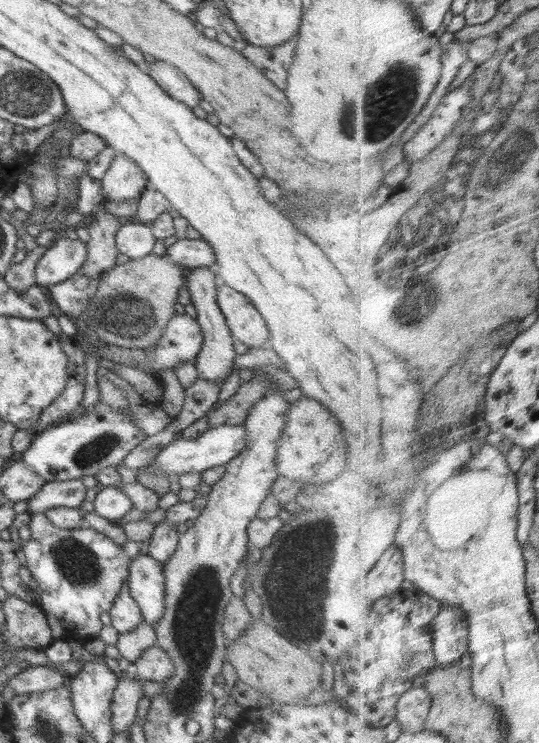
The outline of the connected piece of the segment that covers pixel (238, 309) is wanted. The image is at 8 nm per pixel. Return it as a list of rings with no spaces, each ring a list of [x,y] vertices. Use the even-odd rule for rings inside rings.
[[[218,283],[216,300],[234,339],[251,348],[268,345],[270,333],[266,321],[246,296]]]

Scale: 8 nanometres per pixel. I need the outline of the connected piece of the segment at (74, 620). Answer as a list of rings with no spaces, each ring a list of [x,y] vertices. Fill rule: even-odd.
[[[43,512],[32,514],[27,525],[30,527],[31,537],[23,544],[22,550],[26,557],[27,569],[41,590],[40,608],[46,616],[54,615],[59,620],[68,638],[79,643],[95,638],[103,627],[100,614],[109,612],[121,586],[127,582],[132,559],[148,553],[149,541],[136,542],[128,538],[125,545],[116,545],[112,539],[88,525],[74,529],[58,528]]]

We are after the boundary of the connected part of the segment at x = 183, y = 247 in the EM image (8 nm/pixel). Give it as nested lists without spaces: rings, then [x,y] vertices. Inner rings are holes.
[[[178,239],[166,249],[168,258],[190,268],[215,268],[215,254],[204,239]]]

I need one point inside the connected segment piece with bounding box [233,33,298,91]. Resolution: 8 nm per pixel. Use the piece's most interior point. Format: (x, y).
(274, 62)

